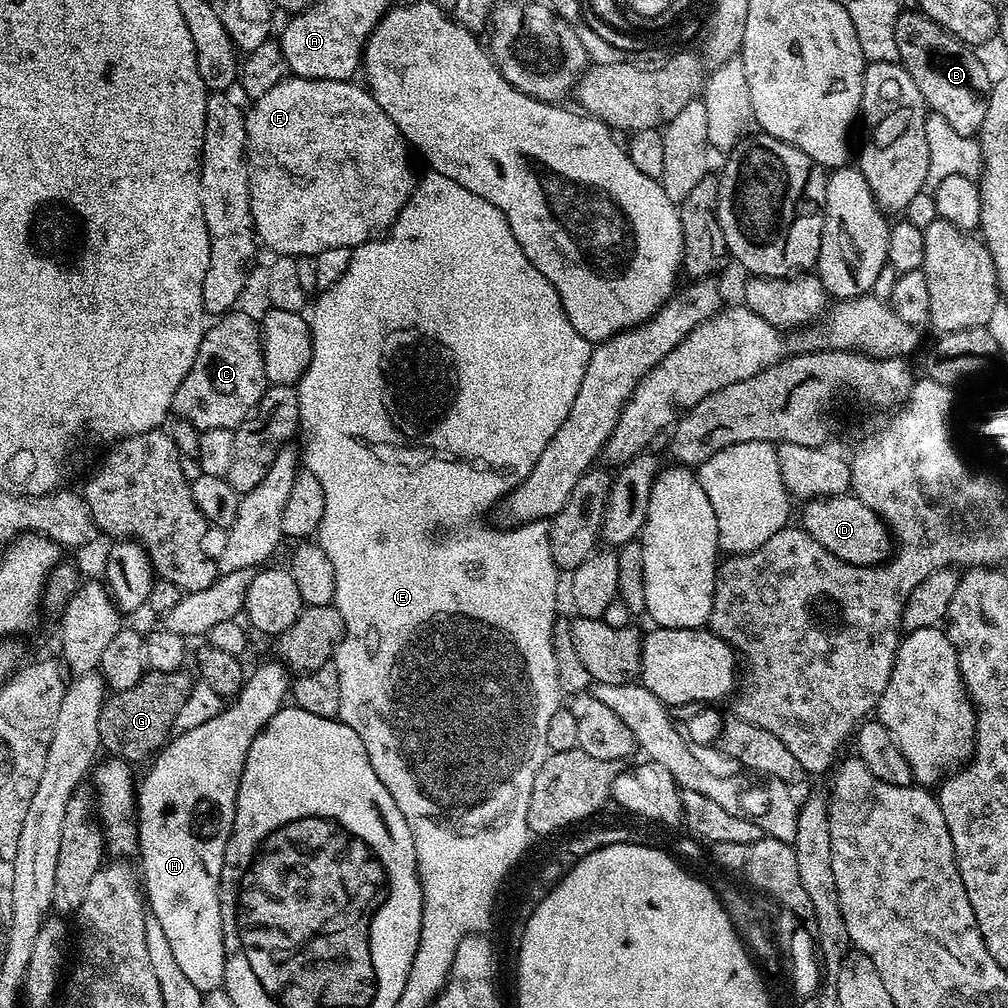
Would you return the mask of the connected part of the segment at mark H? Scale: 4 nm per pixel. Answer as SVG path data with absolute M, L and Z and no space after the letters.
M281 663L266 664L251 670L246 683L234 699L210 722L202 722L202 726L194 726L194 730L186 730L173 735L168 743L160 749L158 755L151 761L152 769L144 776L144 781L139 781L138 795L136 798L136 814L140 825L140 851L138 861L140 868L144 871L142 876L142 888L146 893L146 904L150 909L150 915L158 918L158 926L162 926L162 931L166 933L166 938L170 942L170 947L174 949L174 959L178 961L178 967L182 969L182 974L186 974L186 979L194 986L198 986L200 993L213 992L215 988L224 988L224 971L226 962L224 961L224 931L222 930L222 910L220 909L220 875L224 865L224 855L228 839L232 833L232 823L236 813L236 795L240 789L240 779L242 770L246 762L246 754L254 742L256 735L262 731L270 722L270 718L275 712L279 712L282 707L280 699L287 697L290 692L290 672Z

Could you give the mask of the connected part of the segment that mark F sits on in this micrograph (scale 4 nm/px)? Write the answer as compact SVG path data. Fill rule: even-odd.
M292 76L278 82L274 90L266 90L262 98L252 100L250 106L252 109L247 109L244 118L248 162L248 206L252 214L255 235L263 247L265 244L276 256L315 258L322 250L330 250L334 246L354 249L373 239L377 234L387 233L403 210L404 203L408 201L411 192L407 187L407 180L414 175L414 169L408 165L410 148L404 136L398 130L398 126L390 122L390 118L384 113L382 106L378 106L378 102L367 87L360 85L359 88L352 80L307 80L301 76Z

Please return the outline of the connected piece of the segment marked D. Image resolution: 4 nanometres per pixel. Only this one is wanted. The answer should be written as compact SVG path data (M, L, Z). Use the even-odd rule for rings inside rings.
M852 494L826 496L807 501L803 508L799 523L804 531L809 532L839 560L845 560L847 564L875 566L889 559L894 540L888 537L885 517L879 516L876 509L868 507L863 499L855 500Z

